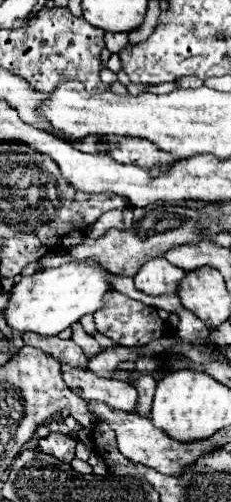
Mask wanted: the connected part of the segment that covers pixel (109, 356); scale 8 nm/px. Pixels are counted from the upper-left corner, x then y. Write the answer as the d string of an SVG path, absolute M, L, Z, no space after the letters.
M112 346L112 348L104 348L96 356L92 356L88 360L88 368L90 368L90 372L94 372L100 378L112 378L112 374L116 372L116 368L122 360L134 360L134 358L136 358L136 354L126 350L124 346Z

